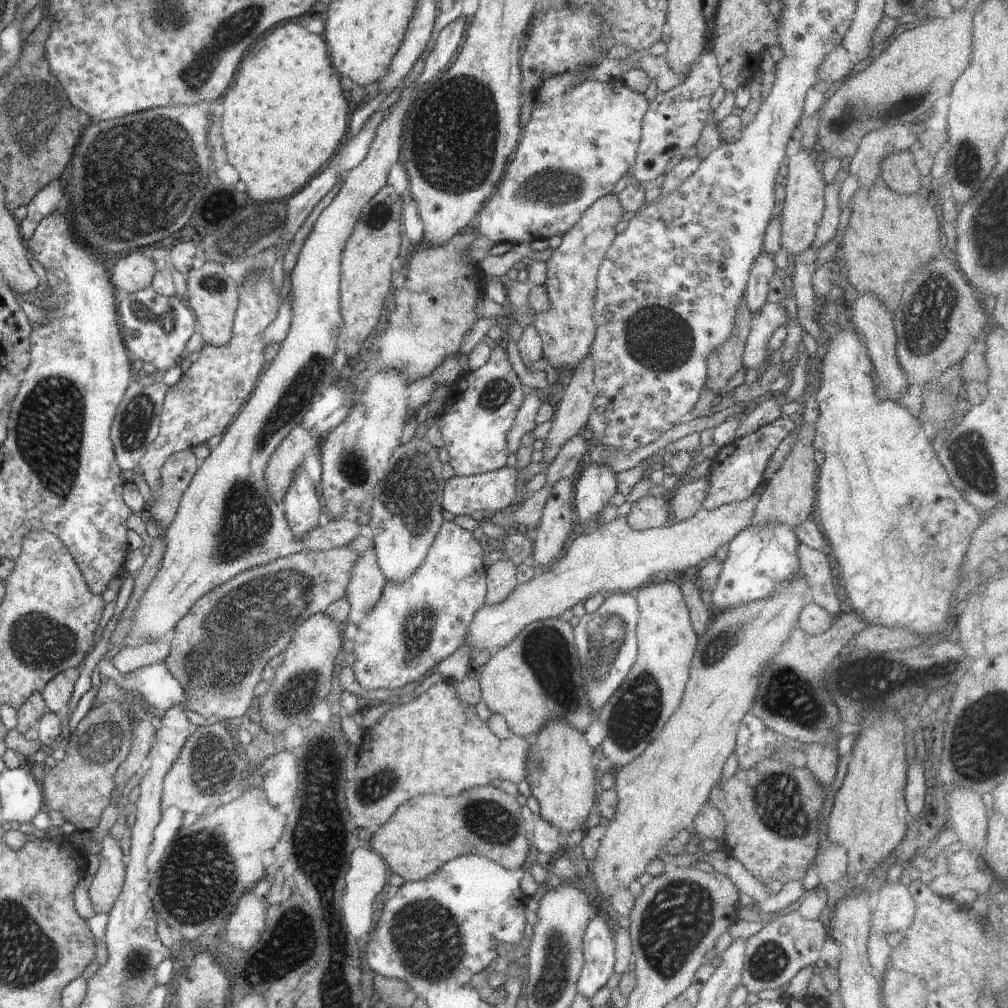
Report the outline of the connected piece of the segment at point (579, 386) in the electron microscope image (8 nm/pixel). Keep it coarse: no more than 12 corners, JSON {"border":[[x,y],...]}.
{"border":[[590,354],[559,389],[546,438],[547,468],[567,440],[586,428],[595,370]]}

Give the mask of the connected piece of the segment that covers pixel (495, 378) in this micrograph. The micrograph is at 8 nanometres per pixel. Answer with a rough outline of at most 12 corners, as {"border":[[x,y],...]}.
{"border":[[504,343],[457,378],[439,424],[456,475],[506,467],[525,398]]}

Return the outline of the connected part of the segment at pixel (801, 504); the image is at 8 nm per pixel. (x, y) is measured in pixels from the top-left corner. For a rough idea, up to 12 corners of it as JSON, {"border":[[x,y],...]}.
{"border":[[801,424],[792,450],[767,482],[752,525],[791,529],[814,506],[815,425]]}

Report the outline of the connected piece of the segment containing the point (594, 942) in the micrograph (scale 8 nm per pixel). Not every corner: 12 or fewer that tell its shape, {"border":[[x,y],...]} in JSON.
{"border":[[597,911],[583,936],[578,993],[592,998],[614,974],[615,940]]}

